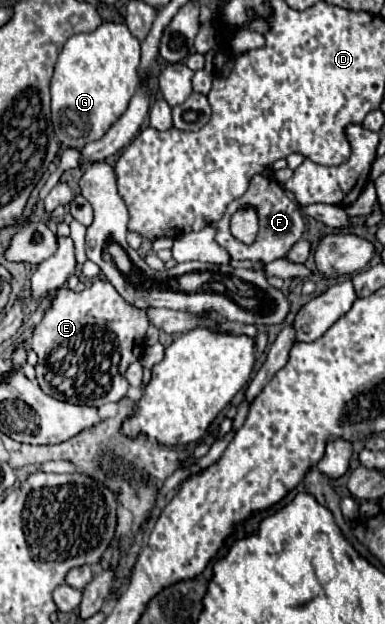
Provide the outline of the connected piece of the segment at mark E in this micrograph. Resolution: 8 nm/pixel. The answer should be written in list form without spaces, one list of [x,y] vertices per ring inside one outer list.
[[[93,278],[91,288],[85,288],[83,292],[73,292],[67,286],[63,286],[53,294],[49,310],[33,330],[31,348],[39,356],[35,372],[41,390],[51,398],[83,406],[103,406],[107,402],[119,402],[129,390],[125,370],[131,362],[141,358],[147,328],[149,320],[143,314],[143,310],[137,310],[131,304],[127,304],[107,280]]]

